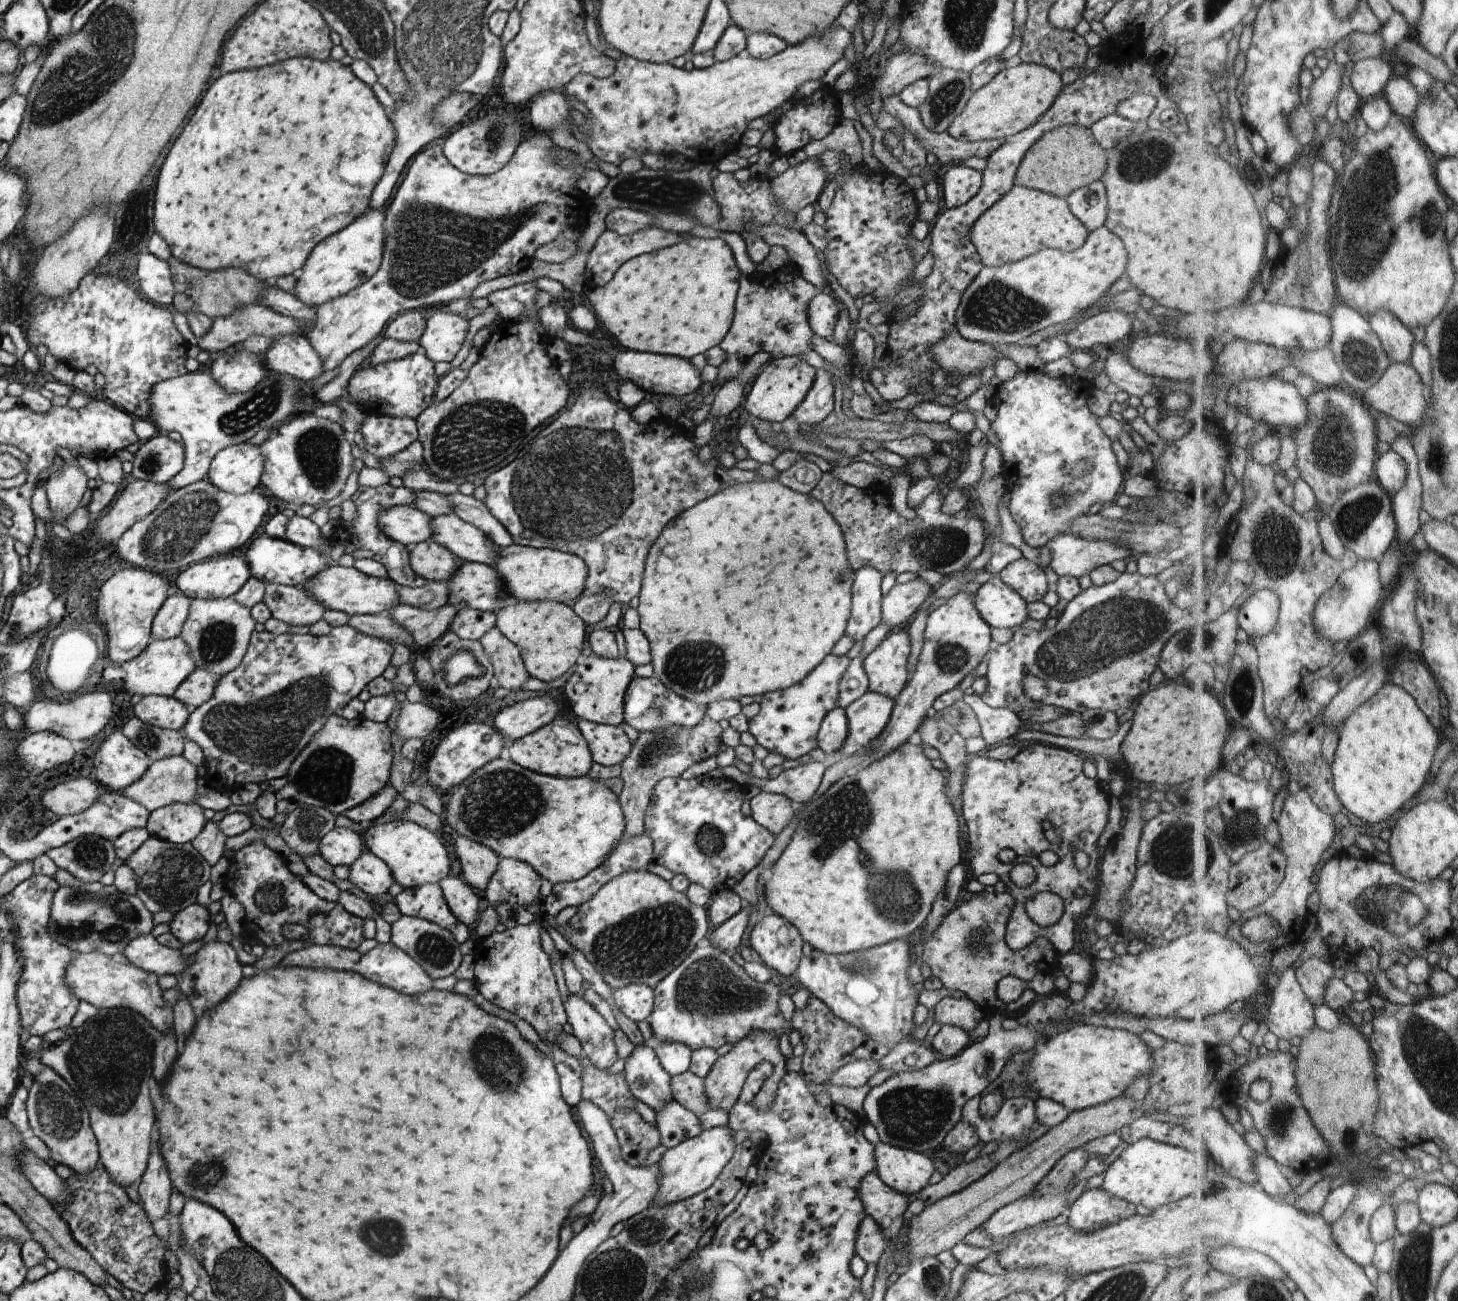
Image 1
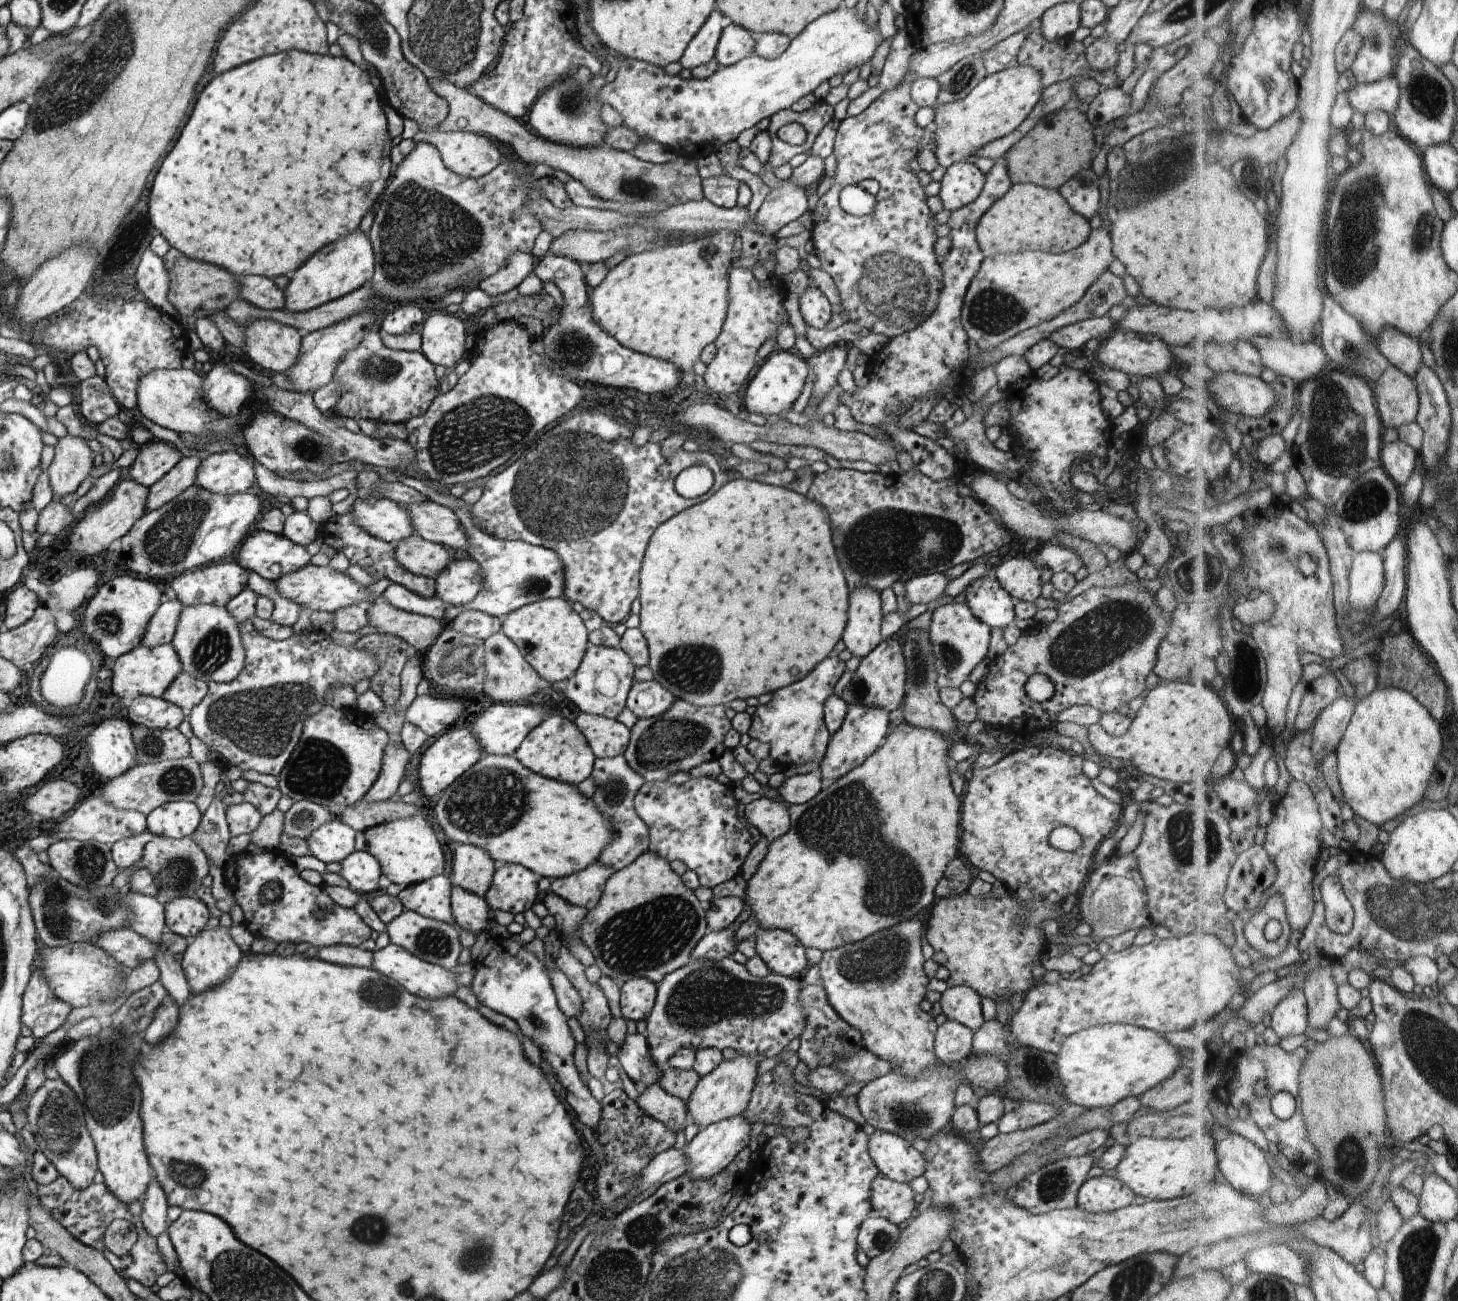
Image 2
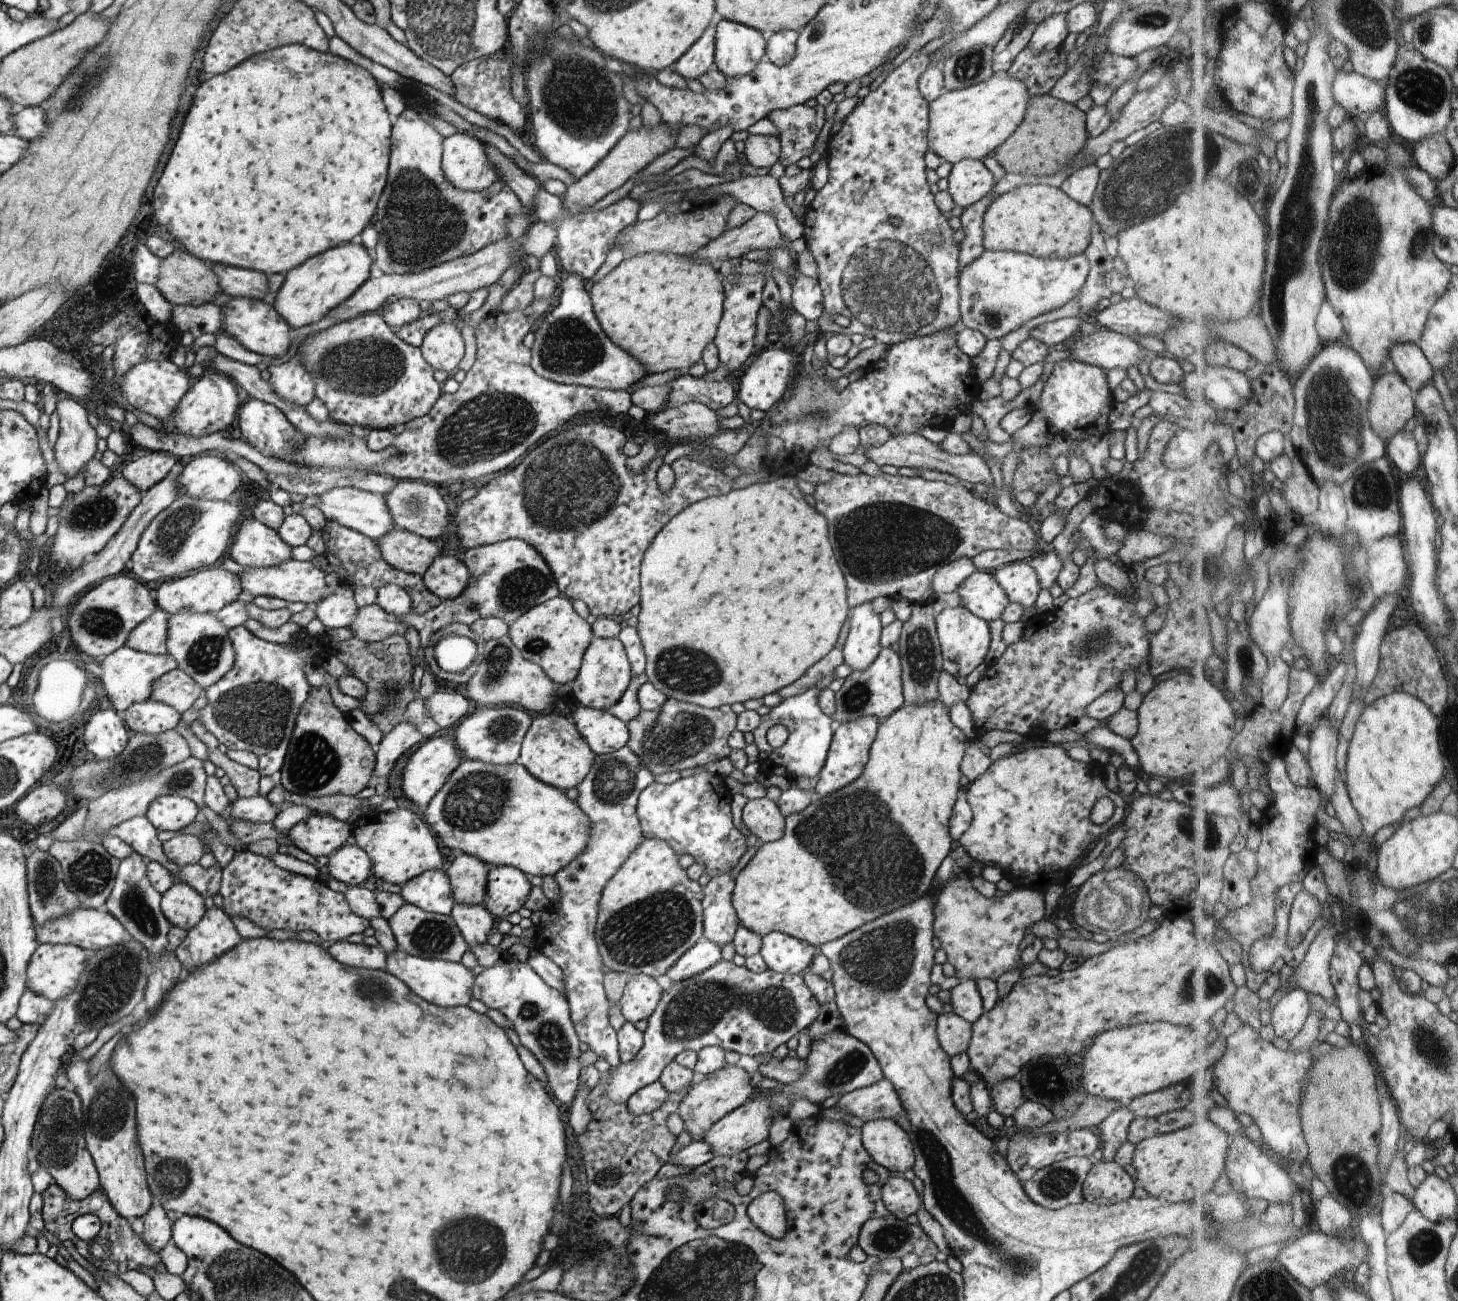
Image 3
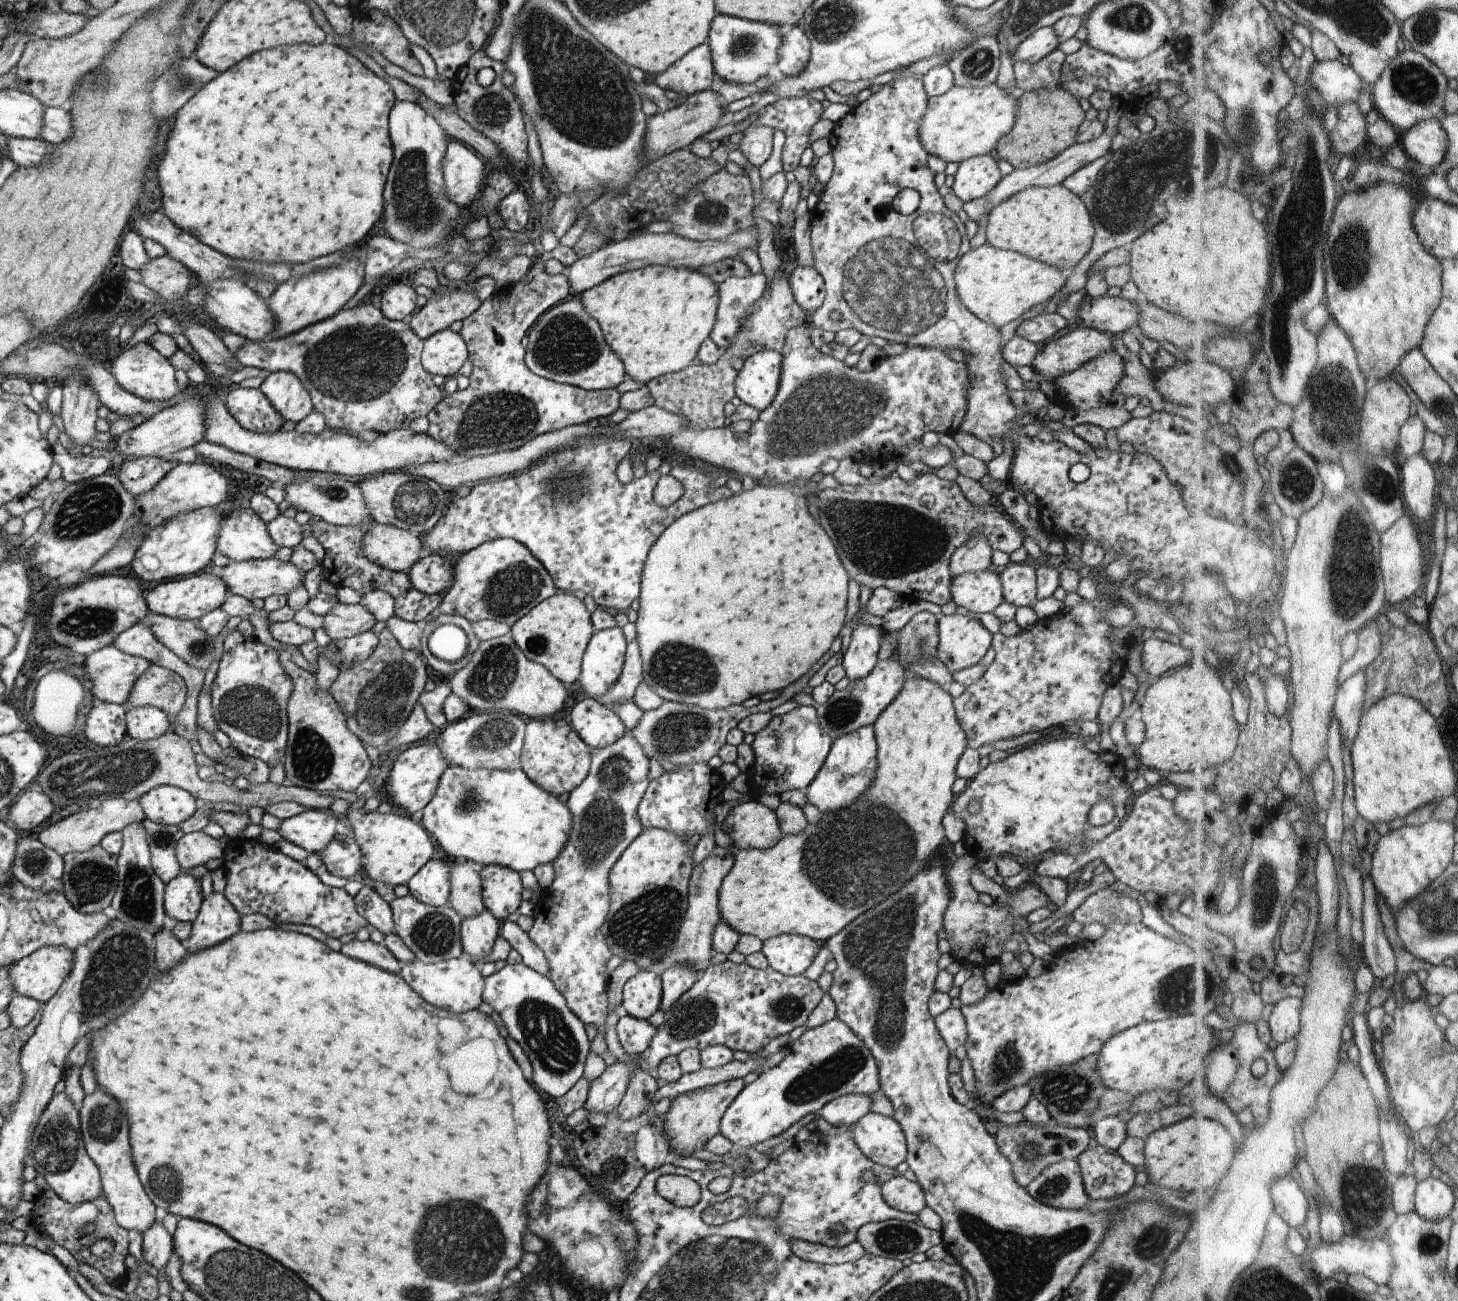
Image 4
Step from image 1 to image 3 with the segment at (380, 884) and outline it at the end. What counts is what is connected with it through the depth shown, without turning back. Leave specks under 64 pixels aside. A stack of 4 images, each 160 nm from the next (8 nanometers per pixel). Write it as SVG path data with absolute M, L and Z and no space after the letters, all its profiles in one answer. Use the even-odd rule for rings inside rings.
M346 842L328 857L327 867L330 876L349 887L362 884L372 874L373 862L358 845Z

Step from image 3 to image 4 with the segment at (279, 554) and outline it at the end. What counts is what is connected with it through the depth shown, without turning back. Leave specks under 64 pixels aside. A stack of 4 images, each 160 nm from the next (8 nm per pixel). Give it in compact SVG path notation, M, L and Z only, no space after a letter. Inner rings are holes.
M240 504L223 516L218 545L220 553L238 562L267 559L278 550L262 516Z

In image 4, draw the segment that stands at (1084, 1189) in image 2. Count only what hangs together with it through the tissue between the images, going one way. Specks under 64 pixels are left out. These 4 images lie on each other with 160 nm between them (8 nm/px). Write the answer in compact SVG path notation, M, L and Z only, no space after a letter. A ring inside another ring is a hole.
M1102 1145L1087 1148L1078 1155L1084 1188L1089 1200L1114 1198L1134 1186L1134 1167L1118 1151L1109 1151Z

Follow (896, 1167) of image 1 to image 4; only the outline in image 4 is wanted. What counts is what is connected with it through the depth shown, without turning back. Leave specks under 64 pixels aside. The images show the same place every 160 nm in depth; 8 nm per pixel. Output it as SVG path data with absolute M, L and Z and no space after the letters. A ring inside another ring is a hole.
M871 1111L855 1124L851 1131L865 1157L892 1169L906 1160L907 1140L898 1121Z

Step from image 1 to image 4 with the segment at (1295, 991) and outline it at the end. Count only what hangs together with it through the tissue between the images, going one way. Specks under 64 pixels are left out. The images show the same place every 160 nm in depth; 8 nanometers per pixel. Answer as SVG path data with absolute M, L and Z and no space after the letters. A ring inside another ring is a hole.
M1288 996L1275 1005L1268 1022L1272 1038L1279 1044L1290 1043L1300 1034L1304 1001L1303 998Z

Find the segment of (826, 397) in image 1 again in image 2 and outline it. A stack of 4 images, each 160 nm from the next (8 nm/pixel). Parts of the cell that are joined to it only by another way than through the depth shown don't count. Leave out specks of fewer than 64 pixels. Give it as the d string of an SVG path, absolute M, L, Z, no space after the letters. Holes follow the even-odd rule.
M834 345L824 349L820 355L810 357L806 362L816 373L815 385L811 396L822 399L837 384L836 376L844 368L847 352L844 347Z

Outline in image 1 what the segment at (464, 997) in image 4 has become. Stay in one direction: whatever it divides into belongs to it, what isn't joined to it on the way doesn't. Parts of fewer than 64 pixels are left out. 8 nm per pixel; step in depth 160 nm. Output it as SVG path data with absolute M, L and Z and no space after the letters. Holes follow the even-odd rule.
M391 942L386 944L378 943L375 948L361 955L354 971L368 978L368 980L372 980L372 982L380 982L384 986L392 986L394 990L400 990L400 992L410 994L410 996L433 988L433 978L421 968L418 962Z

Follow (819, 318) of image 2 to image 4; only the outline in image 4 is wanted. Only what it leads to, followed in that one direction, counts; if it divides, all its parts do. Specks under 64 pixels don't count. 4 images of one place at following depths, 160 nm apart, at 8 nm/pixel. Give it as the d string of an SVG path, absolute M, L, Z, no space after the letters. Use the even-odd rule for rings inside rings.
M798 265L789 277L794 300L808 313L817 309L825 299L825 284L813 265Z

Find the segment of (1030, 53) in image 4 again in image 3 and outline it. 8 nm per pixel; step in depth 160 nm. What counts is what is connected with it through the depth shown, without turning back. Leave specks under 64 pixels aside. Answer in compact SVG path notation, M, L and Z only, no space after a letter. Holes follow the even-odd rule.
M1052 15L1034 31L1028 47L1035 53L1046 53L1061 47L1068 36L1065 15Z

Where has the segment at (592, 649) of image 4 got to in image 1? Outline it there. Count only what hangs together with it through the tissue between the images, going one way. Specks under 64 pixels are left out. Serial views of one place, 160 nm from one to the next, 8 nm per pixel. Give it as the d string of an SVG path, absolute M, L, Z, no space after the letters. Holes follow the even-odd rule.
M596 653L583 657L577 670L563 685L563 697L568 700L566 704L575 712L579 720L587 720L596 724L620 726L623 720L625 694L628 685L635 677L636 667L627 657L604 658Z

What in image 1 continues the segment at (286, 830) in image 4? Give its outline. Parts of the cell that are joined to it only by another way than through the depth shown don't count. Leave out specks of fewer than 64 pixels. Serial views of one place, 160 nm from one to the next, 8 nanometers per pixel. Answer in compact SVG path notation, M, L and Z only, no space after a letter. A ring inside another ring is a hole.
M334 827L320 841L318 853L332 866L350 866L366 850L362 837L352 829Z

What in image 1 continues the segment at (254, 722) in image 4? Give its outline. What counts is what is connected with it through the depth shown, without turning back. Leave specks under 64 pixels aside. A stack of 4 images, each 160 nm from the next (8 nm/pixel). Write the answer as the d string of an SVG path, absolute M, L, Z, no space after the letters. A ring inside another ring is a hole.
M348 624L333 627L330 634L326 634L326 636L316 636L310 633L299 635L291 632L276 636L268 631L252 632L246 654L240 666L219 678L218 685L215 686L215 692L212 693L210 700L200 705L198 709L190 710L190 717L188 717L187 724L183 726L185 730L183 732L184 738L193 740L202 749L203 755L205 756L204 764L210 768L207 778L212 784L212 787L220 791L232 793L239 790L244 784L248 784L248 782L256 782L256 784L260 785L261 782L272 780L272 778L285 777L295 761L295 758L312 740L312 737L326 724L326 719L336 714L336 712L338 713L352 698L356 698L369 682L372 682L376 677L382 675L382 672L388 668L388 665L391 664L391 656L393 655L394 649L394 644L379 640L376 637L368 636ZM222 754L224 754L224 758L230 754L230 756L232 756L230 762L236 762L236 764L230 766L230 768L232 768L230 772L226 772L226 770L222 772L222 770L220 770Z

